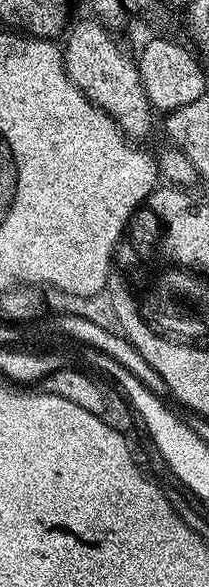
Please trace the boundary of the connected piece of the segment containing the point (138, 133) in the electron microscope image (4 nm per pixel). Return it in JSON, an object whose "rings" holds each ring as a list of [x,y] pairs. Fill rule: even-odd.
{"rings":[[[86,16],[83,22],[69,27],[65,35],[62,58],[66,62],[66,75],[84,92],[84,96],[94,106],[98,106],[108,116],[114,118],[126,137],[142,140],[150,134],[150,114],[152,107],[144,90],[138,71],[138,63],[133,53],[129,54],[118,43],[119,35],[108,26],[103,26],[97,17]]]}

